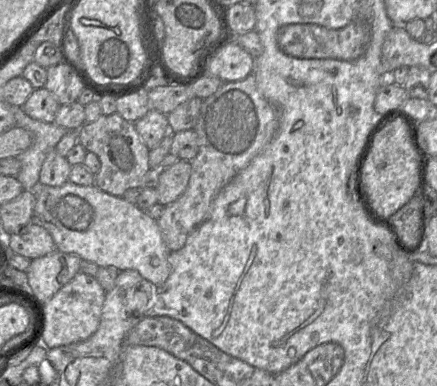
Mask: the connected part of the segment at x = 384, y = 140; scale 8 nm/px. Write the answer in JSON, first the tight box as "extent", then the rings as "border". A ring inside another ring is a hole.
{"extent":[361,119,418,217],"border":[[[392,119],[375,136],[362,168],[361,182],[372,207],[384,217],[392,216],[416,193],[418,158],[413,147],[411,129],[402,119]]]}

